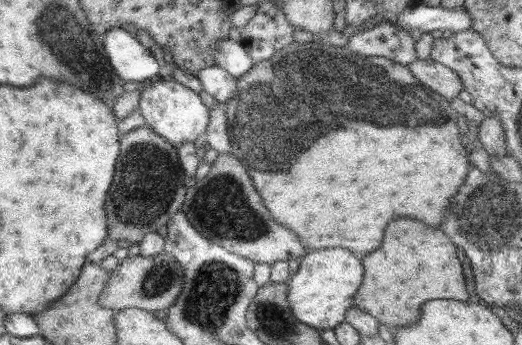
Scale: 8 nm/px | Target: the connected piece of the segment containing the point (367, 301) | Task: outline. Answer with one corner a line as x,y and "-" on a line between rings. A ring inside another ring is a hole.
395,219
387,223
381,247
363,257
363,279
353,295
352,305
375,317
381,325
403,327
419,315
421,303
429,299
465,301
465,281
461,263
455,255
455,245
435,229
413,219

